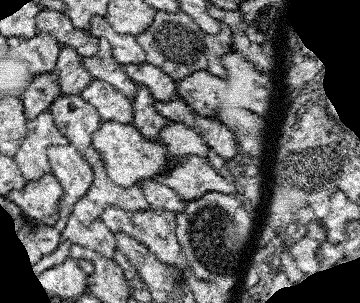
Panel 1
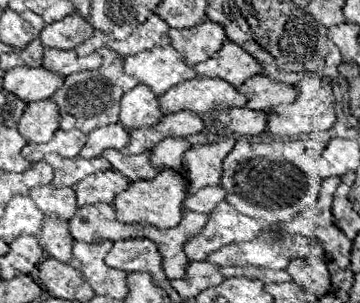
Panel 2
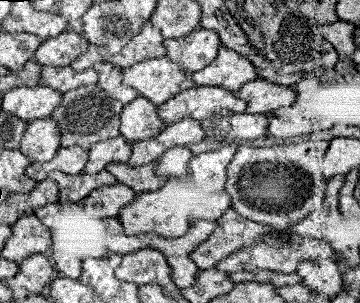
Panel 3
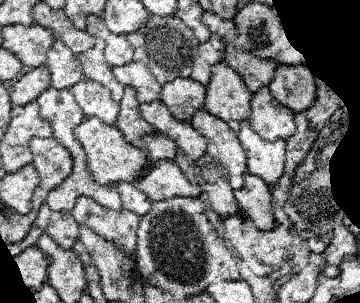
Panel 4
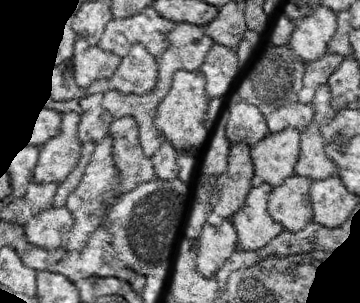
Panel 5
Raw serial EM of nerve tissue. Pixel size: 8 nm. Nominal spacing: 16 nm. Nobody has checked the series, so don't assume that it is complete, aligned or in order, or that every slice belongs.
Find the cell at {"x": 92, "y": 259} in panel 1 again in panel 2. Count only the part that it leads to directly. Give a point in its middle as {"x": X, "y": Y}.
{"x": 242, "y": 295}

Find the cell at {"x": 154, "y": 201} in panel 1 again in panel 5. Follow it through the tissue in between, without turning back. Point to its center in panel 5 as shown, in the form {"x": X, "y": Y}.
{"x": 163, "y": 161}

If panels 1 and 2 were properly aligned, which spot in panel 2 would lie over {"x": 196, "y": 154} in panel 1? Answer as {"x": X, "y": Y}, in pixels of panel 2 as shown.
{"x": 184, "y": 150}

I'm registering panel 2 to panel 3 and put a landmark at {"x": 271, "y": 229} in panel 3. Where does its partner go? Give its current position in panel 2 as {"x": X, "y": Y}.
{"x": 263, "y": 226}

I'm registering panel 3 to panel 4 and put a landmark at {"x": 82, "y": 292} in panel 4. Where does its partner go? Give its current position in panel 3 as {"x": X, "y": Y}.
{"x": 276, "y": 291}

